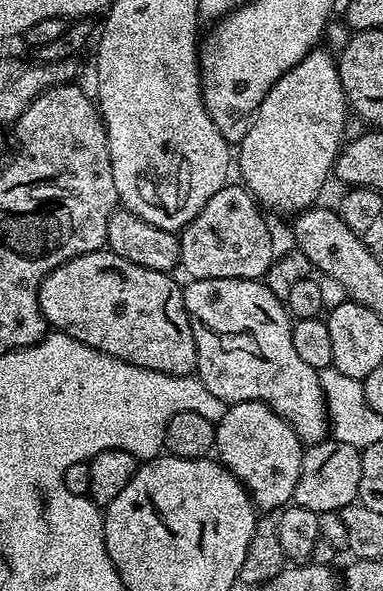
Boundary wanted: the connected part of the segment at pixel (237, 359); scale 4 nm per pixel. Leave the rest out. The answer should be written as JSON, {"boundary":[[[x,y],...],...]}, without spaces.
{"boundary":[[[199,279],[190,280],[189,286],[184,286],[185,306],[197,348],[196,376],[201,378],[207,391],[219,395],[219,399],[227,403],[261,401],[270,405],[297,432],[302,442],[326,440],[330,432],[329,411],[323,387],[320,386],[319,372],[307,367],[295,351],[295,343],[291,343],[293,321],[289,310],[284,300],[278,294],[276,297],[265,283],[261,279]]]}

